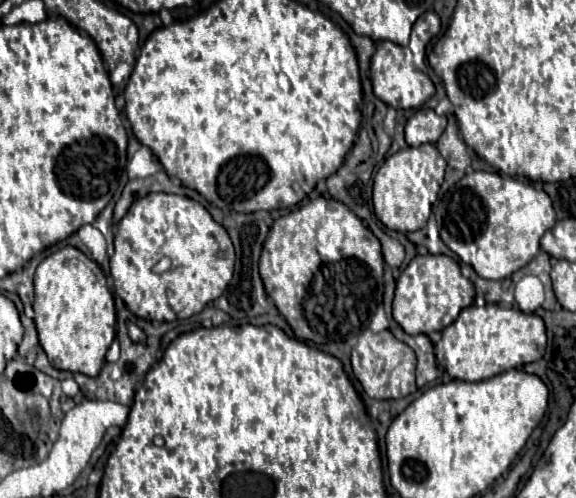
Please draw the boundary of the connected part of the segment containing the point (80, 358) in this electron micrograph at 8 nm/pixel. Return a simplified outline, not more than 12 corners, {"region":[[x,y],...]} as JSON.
{"region":[[73,246],[36,268],[33,310],[53,368],[95,378],[113,296]]}

